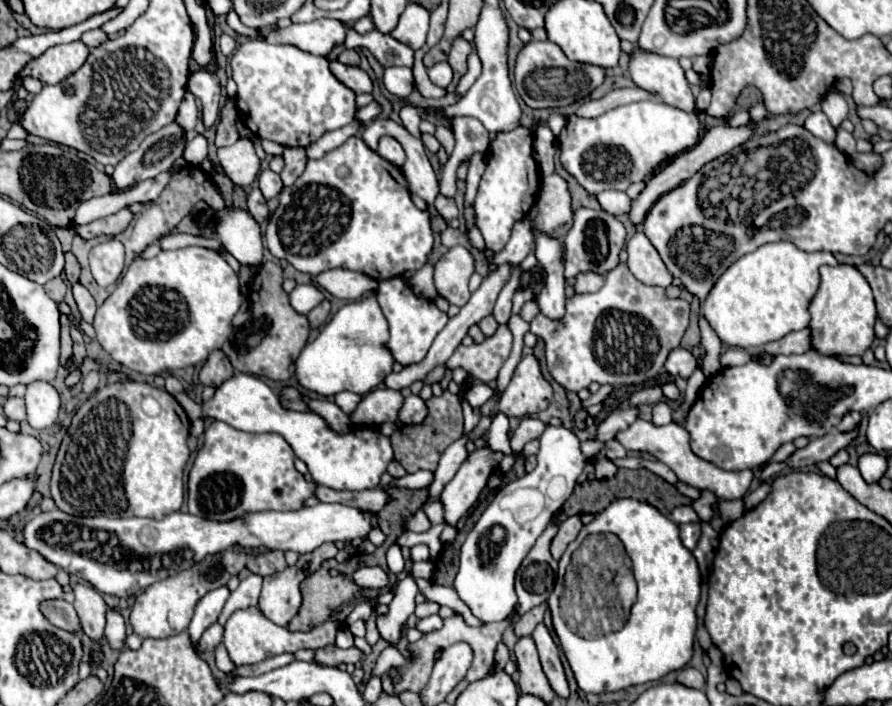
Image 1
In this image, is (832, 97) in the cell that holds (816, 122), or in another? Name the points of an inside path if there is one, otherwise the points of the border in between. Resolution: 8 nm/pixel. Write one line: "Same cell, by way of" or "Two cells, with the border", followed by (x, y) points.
Two cells, with the border (819, 107), (827, 113), (827, 117), (829, 118), (829, 121), (832, 123), (832, 126), (834, 126), (835, 129), (839, 130)

